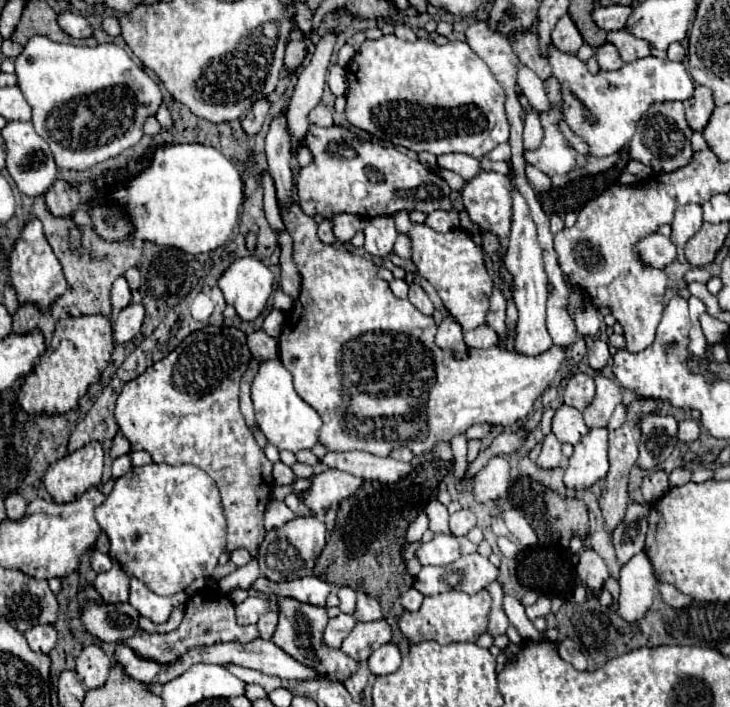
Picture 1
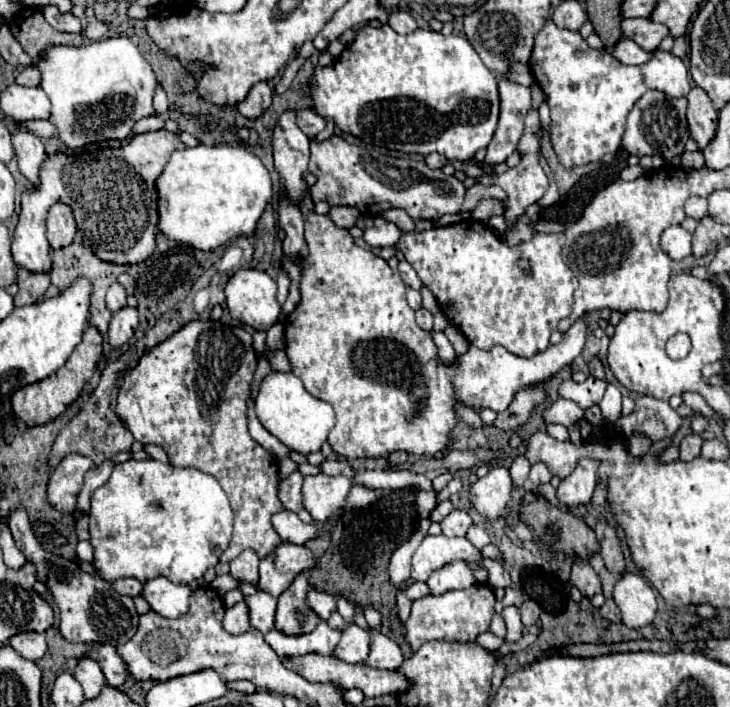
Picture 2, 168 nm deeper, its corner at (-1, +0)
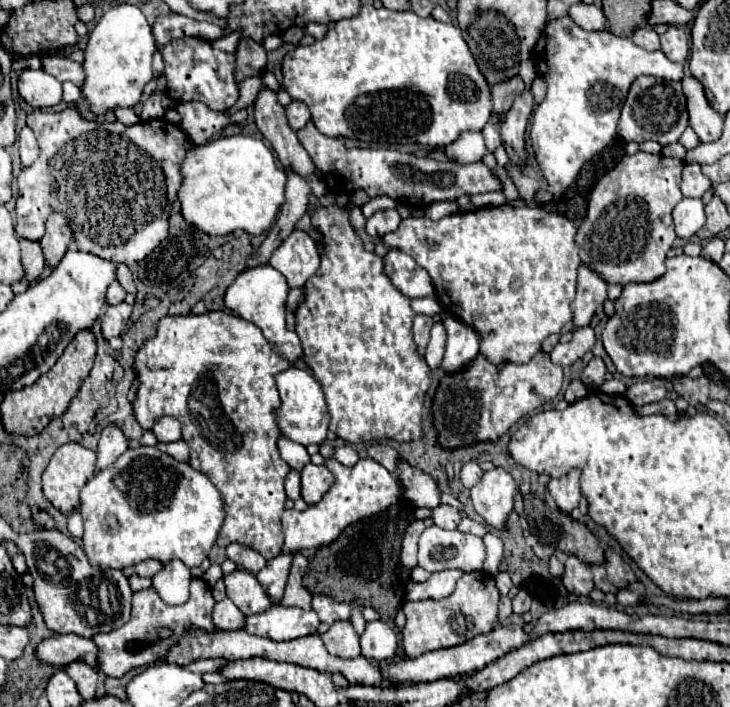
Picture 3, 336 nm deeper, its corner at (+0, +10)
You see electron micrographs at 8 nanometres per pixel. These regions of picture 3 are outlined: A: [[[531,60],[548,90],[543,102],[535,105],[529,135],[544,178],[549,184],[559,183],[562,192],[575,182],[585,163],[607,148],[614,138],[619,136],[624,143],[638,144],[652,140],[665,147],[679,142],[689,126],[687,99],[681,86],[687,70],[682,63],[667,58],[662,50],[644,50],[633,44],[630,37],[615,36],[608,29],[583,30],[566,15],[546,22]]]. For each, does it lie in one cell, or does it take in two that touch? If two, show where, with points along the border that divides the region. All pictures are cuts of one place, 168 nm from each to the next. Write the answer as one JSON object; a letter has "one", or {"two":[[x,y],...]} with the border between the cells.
{"A":{"two":[[680,82],[650,74],[640,75],[631,84],[621,105],[616,124],[618,135]]}}

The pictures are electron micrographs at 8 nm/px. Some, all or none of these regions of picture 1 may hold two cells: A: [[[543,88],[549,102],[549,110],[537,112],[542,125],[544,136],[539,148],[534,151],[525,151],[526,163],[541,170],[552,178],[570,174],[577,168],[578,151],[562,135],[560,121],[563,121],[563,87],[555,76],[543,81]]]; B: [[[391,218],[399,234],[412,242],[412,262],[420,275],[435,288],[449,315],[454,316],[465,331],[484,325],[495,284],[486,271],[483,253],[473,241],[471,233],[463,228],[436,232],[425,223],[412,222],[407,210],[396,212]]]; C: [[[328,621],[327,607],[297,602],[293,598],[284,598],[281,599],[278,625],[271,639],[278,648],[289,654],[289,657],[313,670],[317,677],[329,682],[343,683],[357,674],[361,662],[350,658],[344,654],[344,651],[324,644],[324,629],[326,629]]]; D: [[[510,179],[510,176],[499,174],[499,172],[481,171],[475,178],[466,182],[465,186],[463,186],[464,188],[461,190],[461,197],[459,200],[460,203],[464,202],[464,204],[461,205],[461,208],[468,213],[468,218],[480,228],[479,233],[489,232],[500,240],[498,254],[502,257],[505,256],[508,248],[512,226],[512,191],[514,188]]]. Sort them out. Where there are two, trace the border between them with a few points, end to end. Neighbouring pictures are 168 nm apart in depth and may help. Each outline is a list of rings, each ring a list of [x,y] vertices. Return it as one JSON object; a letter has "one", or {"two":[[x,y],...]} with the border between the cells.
{"A":"one","B":"one","C":"one","D":"one"}

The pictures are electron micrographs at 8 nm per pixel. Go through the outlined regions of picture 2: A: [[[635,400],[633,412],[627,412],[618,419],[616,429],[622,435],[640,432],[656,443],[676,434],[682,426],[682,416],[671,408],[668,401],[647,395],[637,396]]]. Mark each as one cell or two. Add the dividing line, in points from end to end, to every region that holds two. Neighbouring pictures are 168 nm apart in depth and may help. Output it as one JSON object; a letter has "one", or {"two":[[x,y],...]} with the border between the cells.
{"A":"one"}

